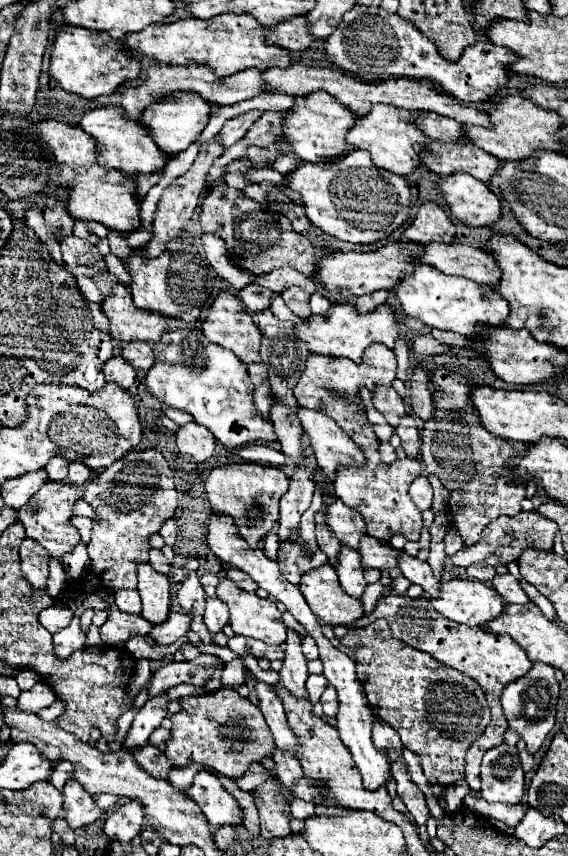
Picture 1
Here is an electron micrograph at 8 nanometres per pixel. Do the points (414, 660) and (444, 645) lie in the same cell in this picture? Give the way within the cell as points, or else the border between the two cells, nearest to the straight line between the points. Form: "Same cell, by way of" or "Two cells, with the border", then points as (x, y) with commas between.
Two cells, with the border (391, 629), (392, 636), (396, 640), (410, 645), (417, 651), (428, 653), (437, 661), (443, 663), (443, 665), (452, 667), (469, 677)

